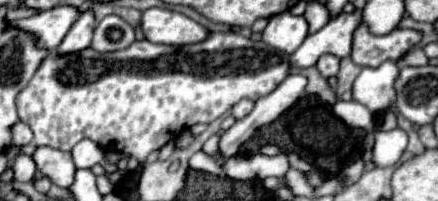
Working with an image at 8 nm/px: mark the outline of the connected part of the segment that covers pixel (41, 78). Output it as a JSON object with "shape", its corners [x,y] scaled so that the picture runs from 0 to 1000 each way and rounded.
{"shape":[[[484,164],[470,204],[461,214],[443,214],[443,224],[416,224],[416,234],[397,234],[397,224],[370,224],[370,214],[347,214],[338,194],[324,194],[324,204],[306,204],[297,234],[279,244],[279,254],[256,254],[256,264],[224,264],[215,254],[210,234],[201,234],[196,254],[178,254],[169,274],[151,274],[151,284],[132,284],[128,264],[114,264],[100,313],[91,323],[91,343],[82,353],[78,393],[64,413],[64,433],[41,473],[37,493],[37,532],[41,532],[41,582],[46,602],[55,602],[59,622],[73,632],[78,652],[78,711],[82,721],[110,721],[110,731],[123,731],[123,741],[137,741],[137,751],[160,751],[187,682],[201,682],[210,692],[215,711],[224,711],[233,741],[242,751],[269,751],[279,761],[283,781],[306,781],[315,791],[320,811],[333,801],[333,781],[347,761],[347,751],[361,751],[365,731],[374,731],[384,701],[402,692],[420,642],[438,632],[438,622],[452,622],[452,612],[484,612],[489,592],[507,582],[511,562],[521,562],[548,493],[594,493],[612,463],[621,463],[639,413],[644,393],[653,393],[658,373],[658,274],[648,254],[635,254],[626,234],[616,234],[612,214],[603,204],[575,204],[575,194],[562,194],[553,184],[548,164]]]}

